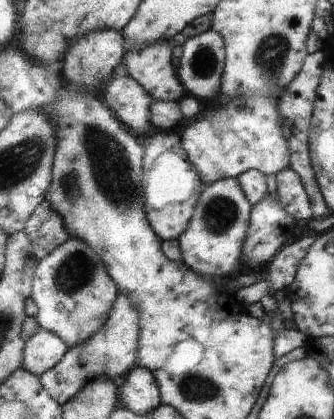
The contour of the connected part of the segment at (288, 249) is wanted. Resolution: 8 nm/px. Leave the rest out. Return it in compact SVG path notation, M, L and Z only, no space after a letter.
M299 237L292 243L284 246L275 260L268 267L270 273L268 281L272 283L277 292L290 289L296 281L297 273L301 269L302 262L309 254L310 248L317 242L317 237Z

